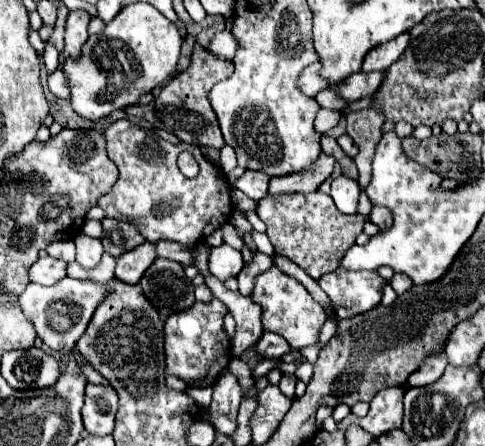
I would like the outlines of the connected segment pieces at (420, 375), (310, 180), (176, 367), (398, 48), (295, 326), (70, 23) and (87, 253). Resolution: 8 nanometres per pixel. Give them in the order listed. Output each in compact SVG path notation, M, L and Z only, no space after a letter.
M441 351L439 355L431 355L415 373L411 373L411 377L409 377L407 383L409 383L411 387L431 385L431 383L435 383L435 381L443 375L445 367L447 367L447 361L445 361L445 355L443 355L443 351Z
M321 153L317 165L309 169L309 173L293 173L293 177L275 177L269 181L269 195L283 193L313 193L319 185L333 173L335 159Z
M213 299L211 303L195 303L181 313L165 319L165 373L183 379L189 387L211 387L231 357L231 343L223 331L223 315L227 307Z
M403 33L403 35L395 37L393 41L387 41L385 45L377 45L375 49L371 49L367 53L361 71L365 71L365 73L369 73L369 71L387 71L389 65L395 63L401 57L407 43L409 43L409 35Z
M273 265L271 269L267 269L255 279L255 289L251 297L263 309L263 315L261 315L263 329L283 335L293 351L301 351L305 347L319 343L319 333L321 333L323 323L327 321L327 313L317 301L313 301L313 297L307 293L307 289L299 281L281 273Z
M71 11L67 17L67 29L65 29L65 49L61 53L61 59L65 57L77 57L81 45L87 41L87 23L91 15L87 11Z
M81 235L75 239L75 245L77 245L77 263L83 269L95 269L101 261L101 255L103 255L101 241L87 237L87 235Z

